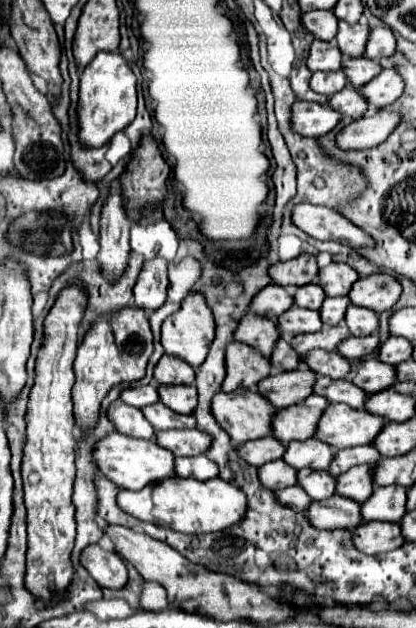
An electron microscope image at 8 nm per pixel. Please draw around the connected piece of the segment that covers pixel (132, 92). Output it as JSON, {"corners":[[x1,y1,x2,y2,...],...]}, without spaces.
{"corners":[[99,52,93,62,85,66,79,82,77,104,77,138,83,148,101,148,113,134,121,132,133,122,137,108,137,84,129,62,119,52]]}

